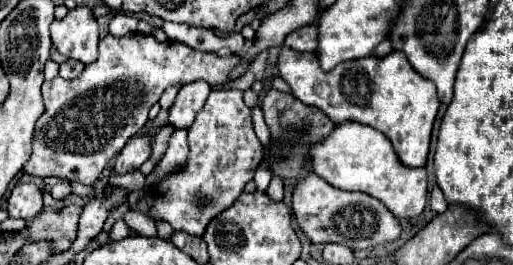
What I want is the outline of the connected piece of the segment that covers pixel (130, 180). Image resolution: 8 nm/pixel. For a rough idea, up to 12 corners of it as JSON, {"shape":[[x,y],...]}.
{"shape":[[139,170],[128,174],[114,174],[110,182],[126,186],[130,191],[141,190],[146,177]]}

